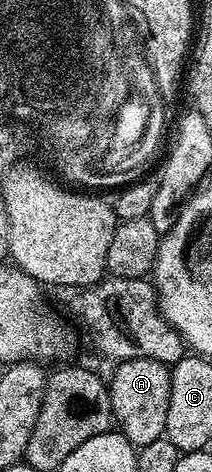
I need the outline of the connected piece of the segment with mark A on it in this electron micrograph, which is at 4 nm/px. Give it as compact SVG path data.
M133 357L117 362L114 374L108 377L110 402L117 428L126 438L141 447L160 439L166 432L168 419L168 395L170 394L170 370L156 359Z

